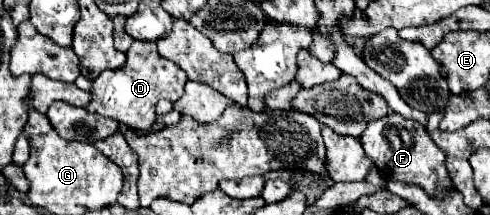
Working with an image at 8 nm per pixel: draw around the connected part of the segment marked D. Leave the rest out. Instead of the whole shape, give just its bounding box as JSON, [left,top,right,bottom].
[87,40,187,132]

